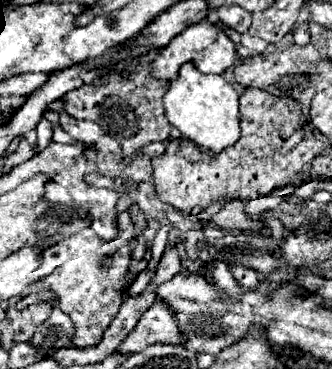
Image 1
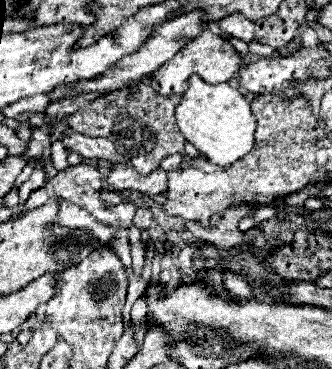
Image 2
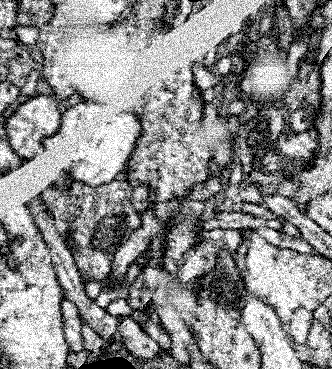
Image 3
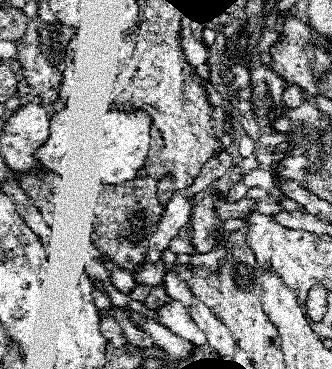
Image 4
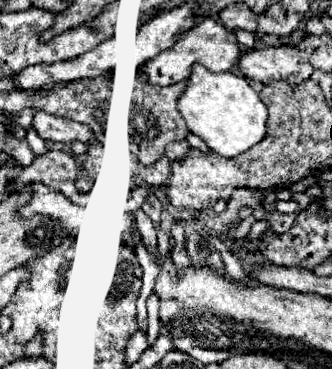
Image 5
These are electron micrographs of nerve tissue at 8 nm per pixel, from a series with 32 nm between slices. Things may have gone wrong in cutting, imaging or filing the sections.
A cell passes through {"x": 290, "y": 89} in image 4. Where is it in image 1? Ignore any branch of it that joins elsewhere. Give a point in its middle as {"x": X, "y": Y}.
{"x": 249, "y": 279}

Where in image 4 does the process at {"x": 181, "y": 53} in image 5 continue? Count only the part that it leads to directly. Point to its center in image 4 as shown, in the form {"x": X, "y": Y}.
{"x": 27, "y": 129}

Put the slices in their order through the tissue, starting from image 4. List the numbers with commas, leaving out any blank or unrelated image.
4, 3, 1, 2, 5

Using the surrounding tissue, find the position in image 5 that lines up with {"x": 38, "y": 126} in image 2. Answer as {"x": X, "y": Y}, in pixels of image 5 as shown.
{"x": 10, "y": 110}

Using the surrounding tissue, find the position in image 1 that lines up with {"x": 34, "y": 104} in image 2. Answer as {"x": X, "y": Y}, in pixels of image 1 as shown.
{"x": 25, "y": 81}

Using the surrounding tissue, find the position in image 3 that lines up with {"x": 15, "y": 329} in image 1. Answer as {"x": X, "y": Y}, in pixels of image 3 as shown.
{"x": 330, "y": 356}

